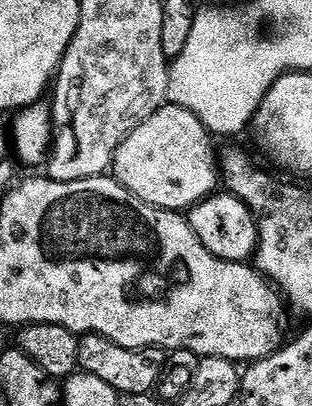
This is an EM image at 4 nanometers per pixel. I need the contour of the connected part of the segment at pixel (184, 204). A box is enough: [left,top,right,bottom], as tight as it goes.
[113,103,221,211]

